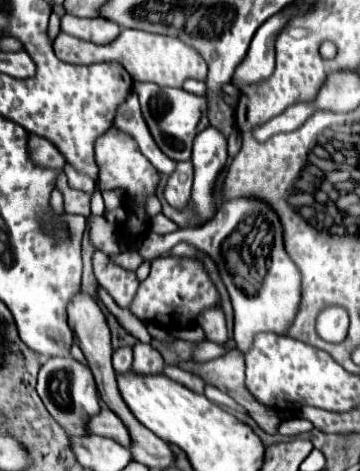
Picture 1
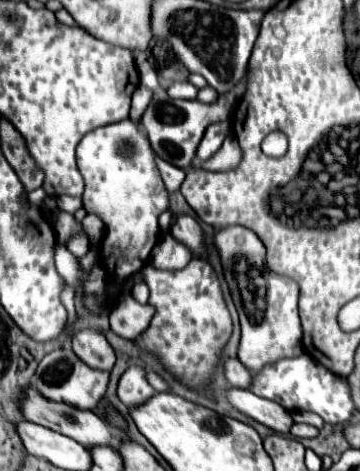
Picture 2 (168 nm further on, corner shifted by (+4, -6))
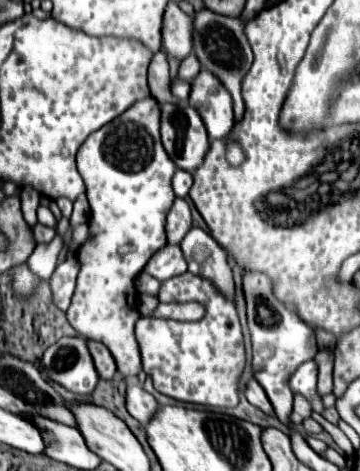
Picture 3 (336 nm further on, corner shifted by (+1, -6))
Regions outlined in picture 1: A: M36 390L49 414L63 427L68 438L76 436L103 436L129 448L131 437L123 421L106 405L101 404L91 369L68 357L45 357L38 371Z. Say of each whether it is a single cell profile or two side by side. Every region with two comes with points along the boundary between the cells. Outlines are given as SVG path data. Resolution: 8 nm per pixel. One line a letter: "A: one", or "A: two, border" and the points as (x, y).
A: two, border (102, 404), (99, 410), (87, 422), (87, 431), (90, 434)

